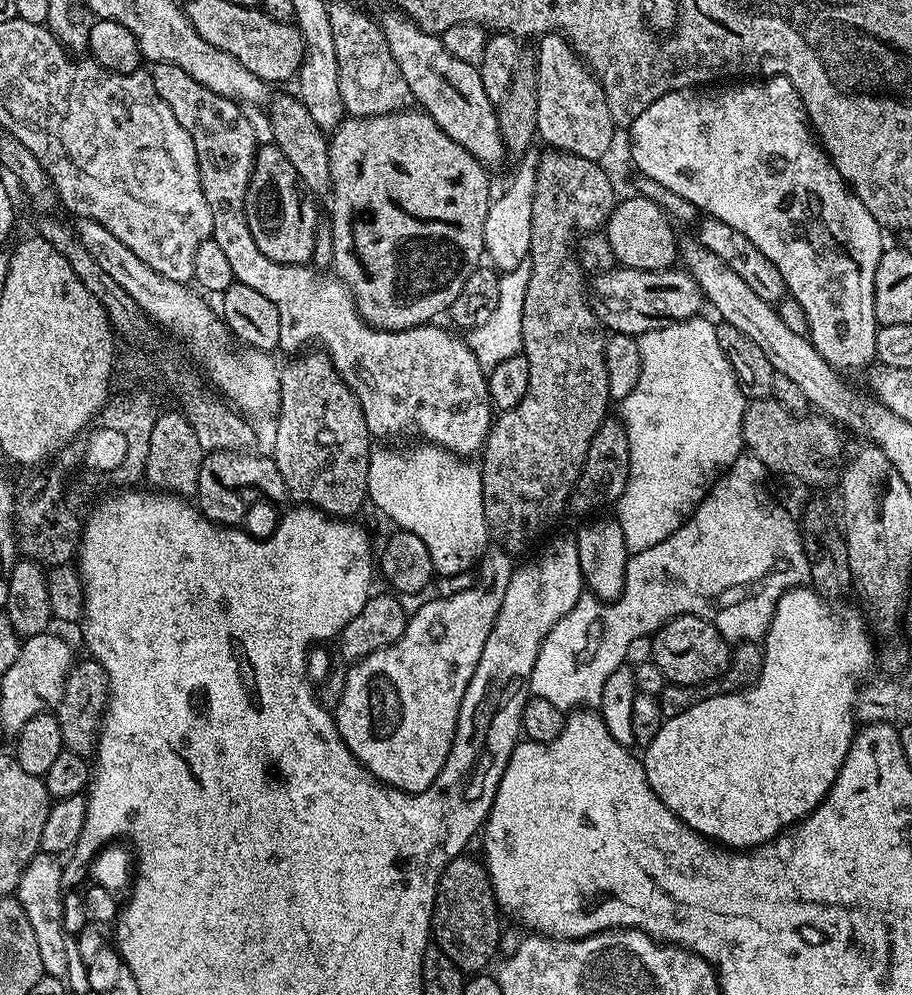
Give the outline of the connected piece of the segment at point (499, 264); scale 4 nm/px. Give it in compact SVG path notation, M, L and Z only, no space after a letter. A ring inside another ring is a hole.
M529 150L519 157L516 173L508 184L508 189L500 197L493 199L486 210L486 230L484 231L484 250L491 267L503 274L514 270L519 264L528 260L530 250L530 214L534 198L536 167L541 153Z

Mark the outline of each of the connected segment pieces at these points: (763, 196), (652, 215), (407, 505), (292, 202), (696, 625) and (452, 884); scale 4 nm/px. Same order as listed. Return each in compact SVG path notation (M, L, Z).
M785 76L752 78L747 82L683 88L677 92L662 94L658 102L654 102L649 108L642 110L642 114L638 114L638 118L632 123L630 135L632 135L632 160L636 163L637 173L640 176L658 182L658 186L666 186L666 190L674 190L674 194L686 198L686 202L694 202L696 209L705 217L726 222L726 226L734 226L734 230L746 234L746 238L750 238L750 242L754 242L754 246L758 246L758 250L762 250L762 254L766 254L766 258L770 258L770 262L778 266L778 274L782 274L787 295L794 297L798 306L802 306L802 310L806 312L808 339L812 341L818 354L826 358L831 368L835 368L841 374L848 374L851 368L864 370L869 367L870 362L876 360L878 325L874 314L874 273L878 270L878 262L886 247L885 233L874 218L874 214L870 214L870 210L862 206L862 202L853 194L848 183L838 174L830 157L820 147L808 123L808 113L804 111L802 98L794 88L794 82L790 82L790 78Z
M631 194L617 203L606 225L610 250L614 250L617 261L630 268L656 269L672 266L678 260L678 239L673 221L650 198Z
M427 442L417 443L417 448L404 448L401 452L394 452L392 450L375 449L371 458L368 460L367 468L367 490L368 500L373 503L388 519L392 520L397 529L403 532L414 533L418 538L422 539L426 548L430 553L431 564L433 571L437 574L460 574L468 568L472 569L479 563L479 560L487 552L490 544L490 537L488 535L488 523L485 520L485 504L482 498L482 478L480 477L480 469L475 463L465 462L461 457L456 456L452 452L440 448L436 444Z
M261 144L256 149L254 170L246 190L246 222L258 250L274 262L308 264L316 245L316 208L304 201L305 193L290 158L276 144Z
M674 616L651 637L652 659L669 684L701 684L715 680L732 663L729 641L710 622L697 616Z
M461 854L451 860L436 884L431 939L461 972L480 974L496 956L496 947L500 944L502 909L496 903L487 867L477 857L476 861L468 855Z

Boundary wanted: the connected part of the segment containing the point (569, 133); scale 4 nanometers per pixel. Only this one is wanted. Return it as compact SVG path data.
M545 34L539 37L538 44L540 49L534 52L538 78L536 136L544 139L549 149L599 161L607 154L614 133L602 86L563 36Z

